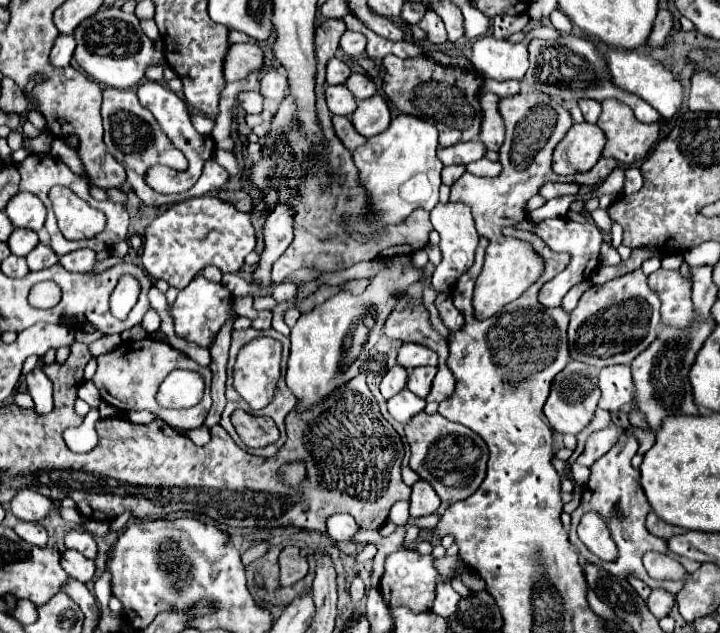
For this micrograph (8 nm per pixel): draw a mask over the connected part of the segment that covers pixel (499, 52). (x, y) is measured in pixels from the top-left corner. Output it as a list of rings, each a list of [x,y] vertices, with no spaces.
[[[483,36],[473,44],[471,64],[485,78],[523,80],[529,68],[529,52],[525,44],[513,44],[493,36]]]

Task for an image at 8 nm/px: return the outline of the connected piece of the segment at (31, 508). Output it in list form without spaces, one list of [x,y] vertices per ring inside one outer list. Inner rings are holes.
[[[29,488],[19,490],[11,502],[11,512],[25,522],[39,522],[41,518],[47,516],[47,512],[51,510],[51,500],[47,496],[41,496],[39,492],[33,492]]]

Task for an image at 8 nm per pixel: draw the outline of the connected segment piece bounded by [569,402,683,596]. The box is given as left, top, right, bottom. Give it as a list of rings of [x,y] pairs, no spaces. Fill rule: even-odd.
[[[631,402],[631,408],[629,408],[629,430],[625,430],[619,440],[615,442],[615,446],[603,456],[599,458],[593,466],[591,466],[591,476],[589,476],[589,482],[585,484],[583,488],[583,498],[581,498],[581,504],[577,506],[577,510],[571,514],[571,530],[569,530],[569,540],[571,544],[577,548],[577,552],[581,554],[581,558],[585,558],[587,562],[591,564],[597,564],[601,566],[603,570],[607,570],[609,574],[613,576],[619,576],[619,578],[627,578],[627,576],[635,576],[639,580],[643,580],[649,588],[663,588],[667,590],[669,594],[677,596],[677,592],[681,590],[683,582],[659,582],[659,580],[653,580],[649,578],[649,574],[645,572],[643,568],[643,554],[653,550],[653,552],[661,552],[661,554],[667,554],[671,558],[675,558],[669,548],[667,548],[667,542],[663,538],[657,538],[657,536],[651,536],[645,528],[645,516],[651,512],[651,506],[647,502],[647,496],[643,494],[643,488],[639,484],[639,472],[631,466],[631,458],[637,454],[637,448],[639,448],[639,440],[633,436],[633,428],[645,428],[649,430],[647,422],[645,422],[645,416],[641,412],[637,412],[637,406],[635,402]],[[587,512],[597,512],[605,522],[607,522],[607,528],[609,528],[609,534],[613,538],[613,542],[617,544],[617,560],[613,562],[605,562],[597,556],[593,556],[587,546],[579,540],[577,536],[577,526],[579,526],[579,520],[583,514]]]

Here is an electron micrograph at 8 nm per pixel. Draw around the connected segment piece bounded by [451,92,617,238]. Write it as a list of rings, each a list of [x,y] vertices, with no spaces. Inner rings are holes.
[[[521,92],[509,98],[499,100],[499,112],[505,120],[507,138],[499,150],[499,158],[503,164],[503,172],[497,178],[477,180],[475,174],[465,172],[453,186],[451,186],[451,200],[465,202],[471,208],[475,228],[479,236],[491,238],[501,232],[503,226],[513,226],[525,220],[525,202],[537,194],[541,184],[545,182],[575,182],[581,186],[599,186],[617,166],[613,158],[599,158],[599,162],[581,174],[559,176],[551,170],[551,154],[557,144],[557,122],[569,122],[567,108],[553,100],[551,96],[541,96],[539,92]]]

